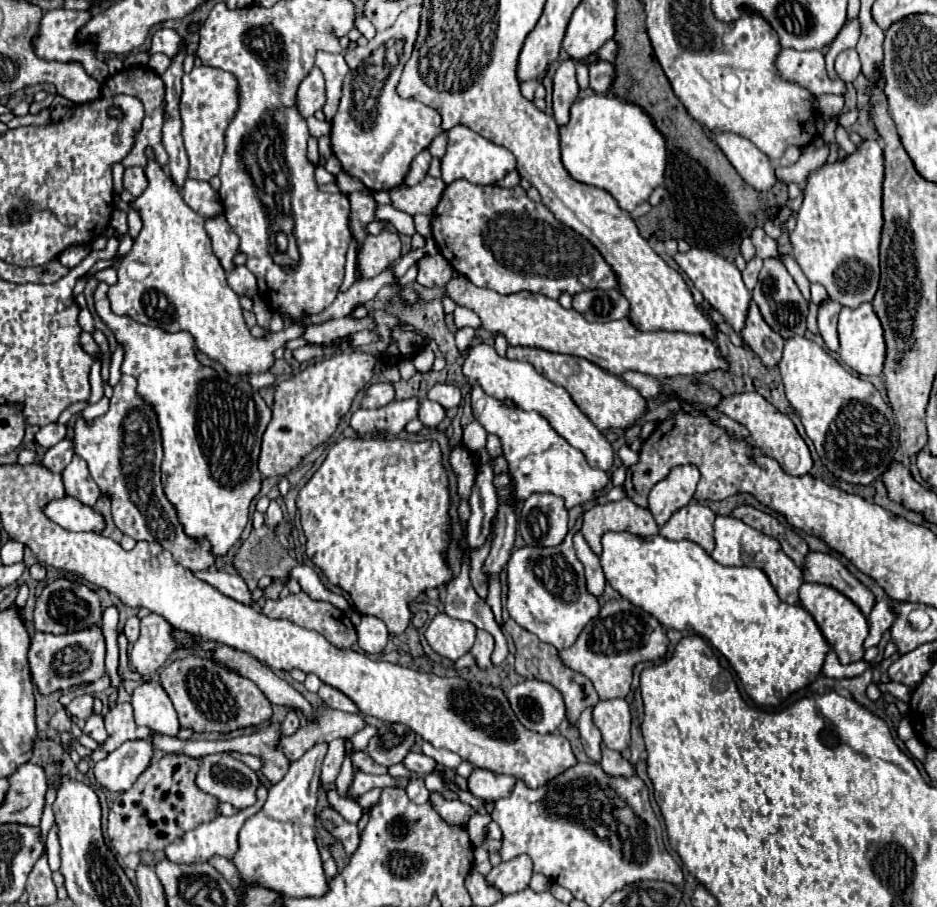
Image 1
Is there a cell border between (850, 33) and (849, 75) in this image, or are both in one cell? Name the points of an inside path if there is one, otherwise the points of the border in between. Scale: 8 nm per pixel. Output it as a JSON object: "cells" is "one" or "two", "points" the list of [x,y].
{"cells":"two","points":[[835,74],[836,57],[846,49],[855,48]]}

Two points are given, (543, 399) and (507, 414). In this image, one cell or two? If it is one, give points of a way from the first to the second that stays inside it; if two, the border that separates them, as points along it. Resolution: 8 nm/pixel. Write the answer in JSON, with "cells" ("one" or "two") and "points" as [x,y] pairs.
{"cells":"two","points":[[480,386],[490,397],[499,398],[501,402],[511,402],[512,405],[519,406],[520,409],[540,413],[554,428],[554,431],[560,435]]}

